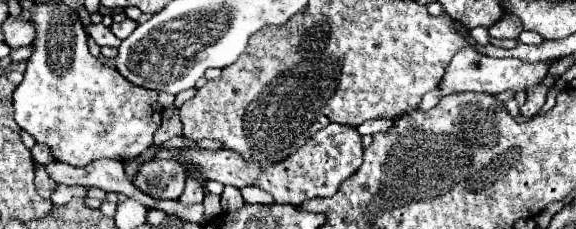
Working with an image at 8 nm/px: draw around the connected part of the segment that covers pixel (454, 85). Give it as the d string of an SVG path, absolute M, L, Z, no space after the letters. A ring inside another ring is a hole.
M462 48L456 52L452 62L446 68L446 74L440 82L442 94L454 94L454 92L488 92L488 94L498 94L512 90L514 94L518 92L528 92L536 84L544 80L548 74L548 68L554 64L552 60L542 60L542 62L524 62L518 58L488 58L484 54L478 54L476 48Z

